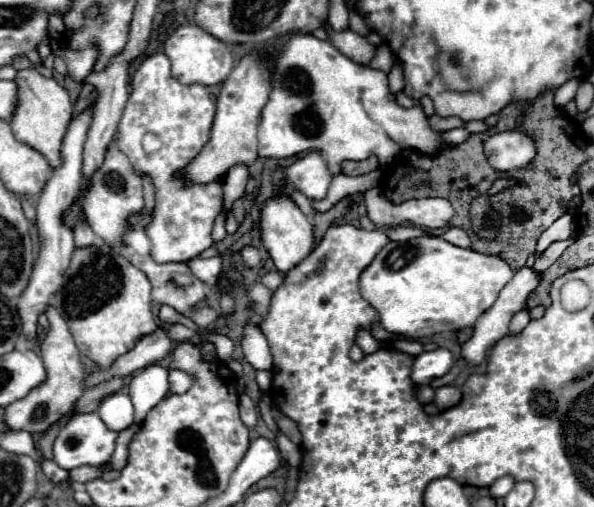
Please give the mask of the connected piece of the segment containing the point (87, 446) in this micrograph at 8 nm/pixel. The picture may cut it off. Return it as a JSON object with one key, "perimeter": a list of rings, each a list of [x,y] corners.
{"perimeter":[[[81,413],[73,415],[69,423],[59,431],[55,443],[53,443],[53,461],[61,469],[75,469],[81,465],[103,465],[109,461],[113,449],[115,449],[117,431],[109,431],[105,423],[101,423],[97,413]]]}

